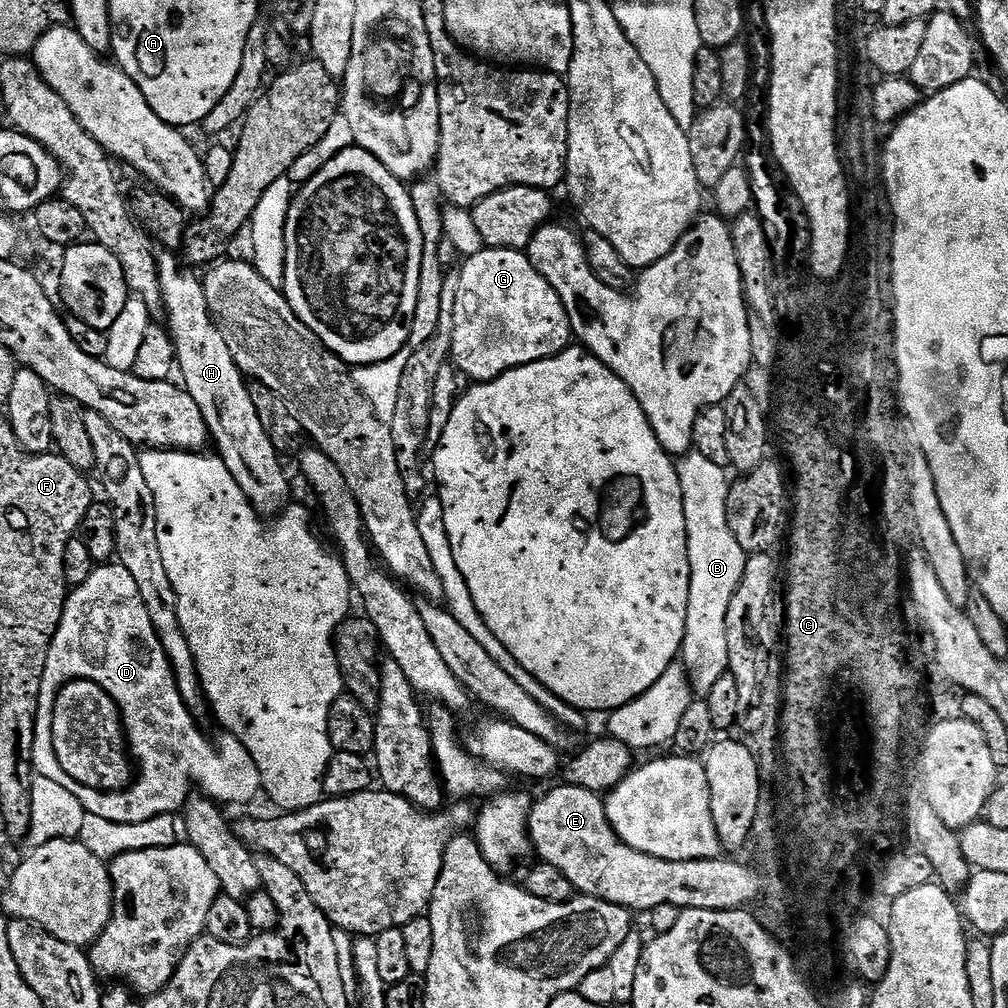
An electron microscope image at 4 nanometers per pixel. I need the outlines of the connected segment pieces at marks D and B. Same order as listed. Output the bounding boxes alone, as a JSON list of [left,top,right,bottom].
[[33,562,262,824],[677,450,748,698]]

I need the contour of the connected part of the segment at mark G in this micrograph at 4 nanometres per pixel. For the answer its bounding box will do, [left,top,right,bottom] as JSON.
[451,247,572,381]

